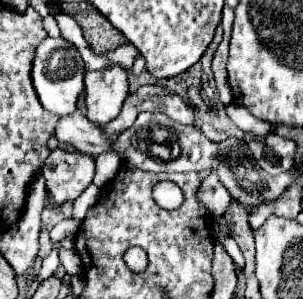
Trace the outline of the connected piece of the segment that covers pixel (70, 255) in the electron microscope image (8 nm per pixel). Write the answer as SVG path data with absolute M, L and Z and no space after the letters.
M63 247L59 248L59 255L63 260L61 264L66 269L67 274L74 276L80 275L84 272L84 266L82 266L82 261L79 254L75 249L65 249Z

